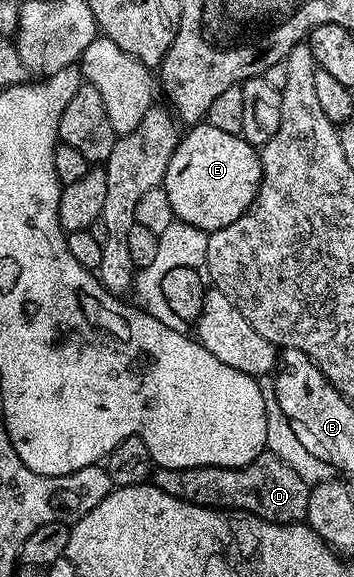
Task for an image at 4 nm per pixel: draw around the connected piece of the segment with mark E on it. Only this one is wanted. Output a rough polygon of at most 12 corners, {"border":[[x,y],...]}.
{"border":[[203,120],[162,186],[177,221],[213,232],[254,203],[262,160]]}

